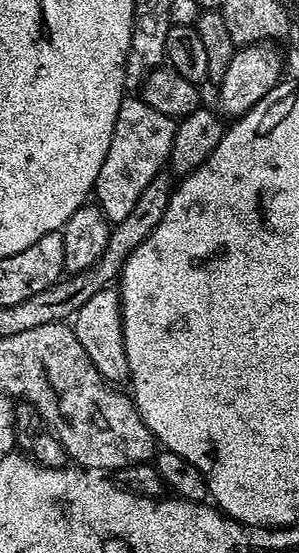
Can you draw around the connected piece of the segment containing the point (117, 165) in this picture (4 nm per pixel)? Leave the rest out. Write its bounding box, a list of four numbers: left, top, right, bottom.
[92,98,175,225]

